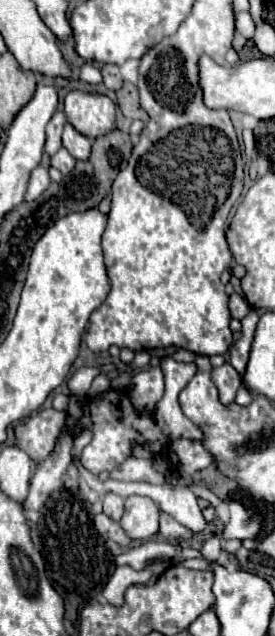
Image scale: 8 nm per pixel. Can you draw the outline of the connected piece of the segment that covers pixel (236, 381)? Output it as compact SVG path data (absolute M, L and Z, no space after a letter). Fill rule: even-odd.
M223 364L219 368L211 368L211 380L215 382L217 390L219 390L219 400L229 406L235 402L235 394L241 386L241 376L239 372L231 366L231 364Z

